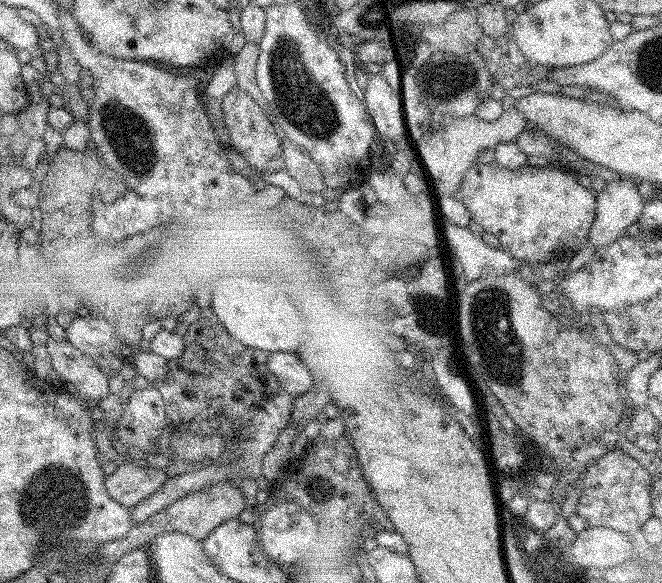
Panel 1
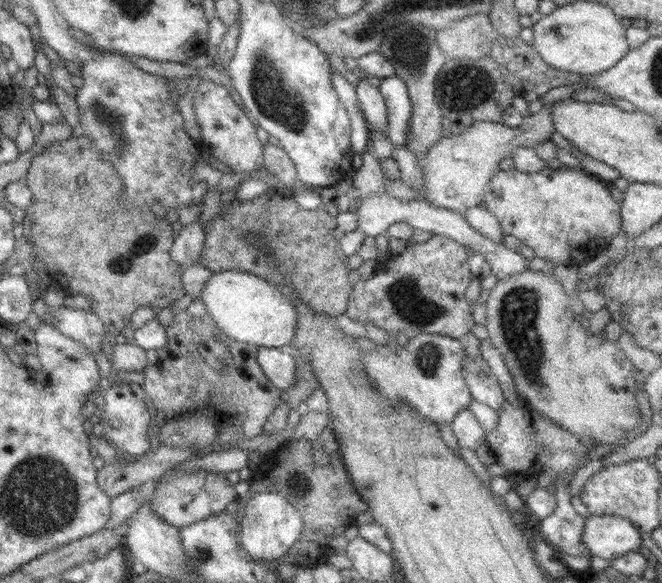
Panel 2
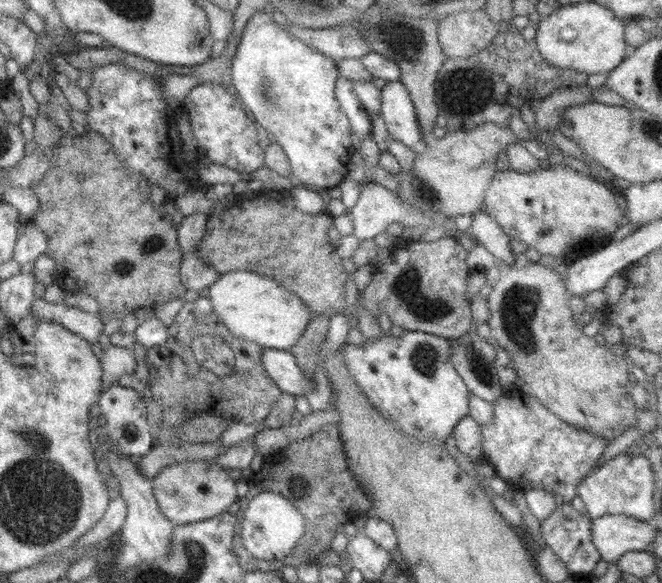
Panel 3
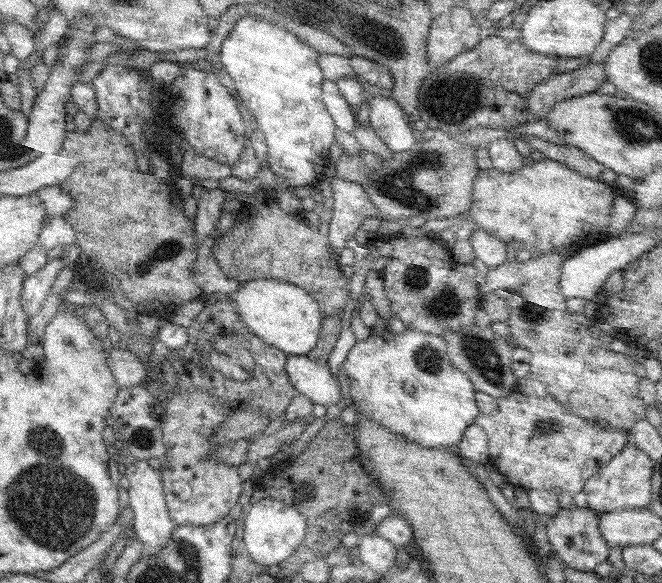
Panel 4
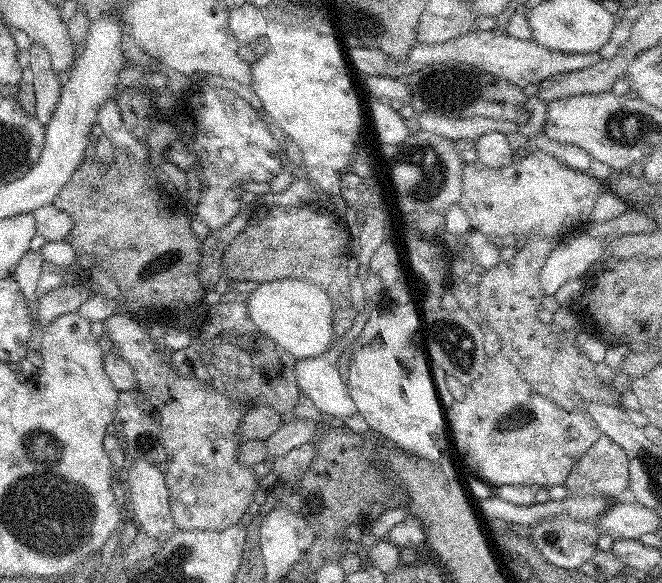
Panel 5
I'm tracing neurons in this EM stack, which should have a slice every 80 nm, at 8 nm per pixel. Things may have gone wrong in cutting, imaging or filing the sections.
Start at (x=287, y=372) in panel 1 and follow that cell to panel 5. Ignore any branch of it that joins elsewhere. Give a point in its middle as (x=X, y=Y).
(x=318, y=378)

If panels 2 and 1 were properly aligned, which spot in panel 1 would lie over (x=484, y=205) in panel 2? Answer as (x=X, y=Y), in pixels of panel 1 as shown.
(x=459, y=200)

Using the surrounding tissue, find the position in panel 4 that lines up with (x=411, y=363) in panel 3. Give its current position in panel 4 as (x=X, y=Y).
(x=417, y=363)

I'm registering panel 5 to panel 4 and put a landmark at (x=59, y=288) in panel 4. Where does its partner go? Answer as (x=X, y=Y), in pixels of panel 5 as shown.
(x=53, y=302)

